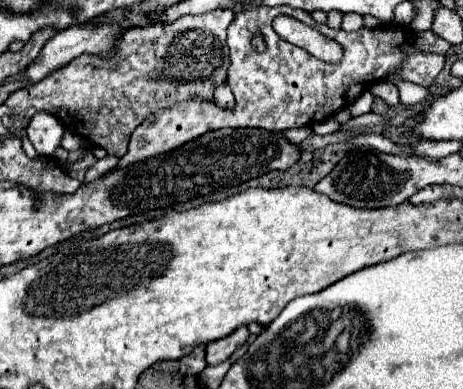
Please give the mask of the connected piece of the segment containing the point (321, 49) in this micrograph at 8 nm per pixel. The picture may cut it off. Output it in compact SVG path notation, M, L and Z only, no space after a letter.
M290 16L274 18L274 30L283 40L308 50L312 56L324 62L338 64L344 56L344 48L338 42L324 38L318 30L302 24L296 18L290 18Z

